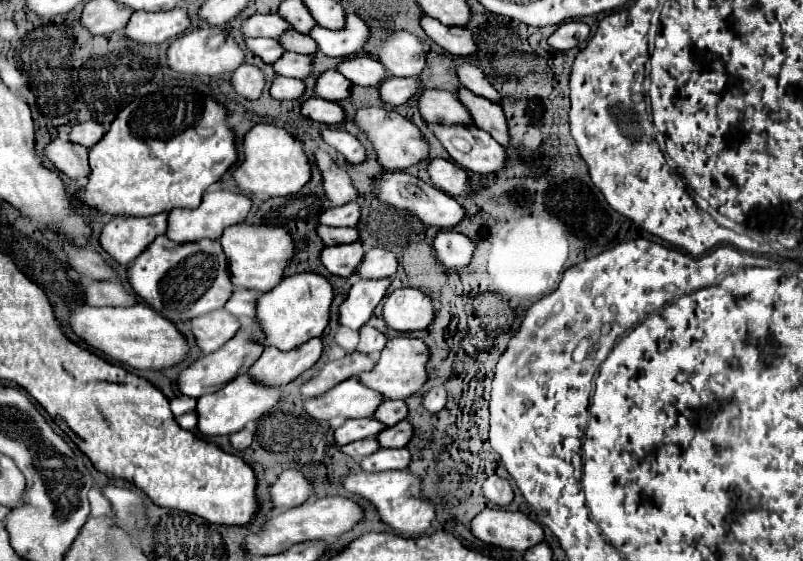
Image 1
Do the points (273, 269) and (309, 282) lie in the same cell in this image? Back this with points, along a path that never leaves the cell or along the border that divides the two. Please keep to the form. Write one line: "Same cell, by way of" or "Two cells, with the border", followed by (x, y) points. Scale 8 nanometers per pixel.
Two cells, with the border (262, 294), (274, 289), (283, 281), (284, 276), (287, 274)

